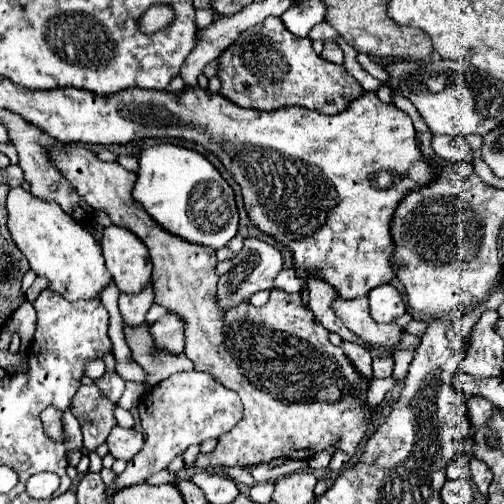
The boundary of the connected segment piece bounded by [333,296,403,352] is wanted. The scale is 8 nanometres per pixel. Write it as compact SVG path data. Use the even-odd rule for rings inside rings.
M365 296L355 300L337 298L333 310L343 320L343 324L351 332L355 332L355 336L367 340L367 344L371 344L373 348L383 348L383 352L391 352L391 348L399 344L399 336L403 336L403 328L399 328L395 322L379 324L371 320L369 300Z

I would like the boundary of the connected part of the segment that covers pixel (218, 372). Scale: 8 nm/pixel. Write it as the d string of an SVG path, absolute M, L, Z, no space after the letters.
M79 146L57 150L51 158L89 206L107 212L113 224L141 238L153 260L155 302L185 320L185 354L193 360L195 370L209 372L243 400L243 420L219 438L211 454L199 454L197 468L251 468L273 458L307 460L333 446L347 456L357 454L357 446L377 412L377 408L367 406L369 380L351 366L339 346L329 342L327 328L315 320L299 292L289 294L275 288L271 290L269 302L261 308L239 304L231 310L221 310L217 296L213 296L219 280L215 250L187 244L171 236L171 232L163 232L131 200L131 188L135 188L133 172L117 162L101 162L93 152Z

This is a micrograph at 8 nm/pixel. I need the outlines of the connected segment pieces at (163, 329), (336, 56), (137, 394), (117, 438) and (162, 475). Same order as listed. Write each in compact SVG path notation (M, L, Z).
M169 312L151 324L151 334L155 344L171 354L183 352L183 320L179 316L171 316Z
M325 40L325 42L323 42L323 52L321 52L321 56L323 56L325 60L329 60L329 62L343 64L343 52L341 52L341 48L339 48L335 42Z
M127 382L125 384L125 392L123 392L121 400L117 404L121 408L125 408L125 410L131 410L131 408L135 408L139 404L139 400L143 398L143 394L145 394L145 386L143 384L139 384L139 382Z
M113 426L111 434L107 438L107 446L115 458L127 462L139 452L139 448L143 448L143 434L133 428Z
M163 470L163 472L157 472L155 476L151 476L145 482L149 484L175 484L175 482L179 482L179 478L175 474L171 474L171 472Z

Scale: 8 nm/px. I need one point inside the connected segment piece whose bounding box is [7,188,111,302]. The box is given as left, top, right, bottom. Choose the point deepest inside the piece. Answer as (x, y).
(58, 249)

